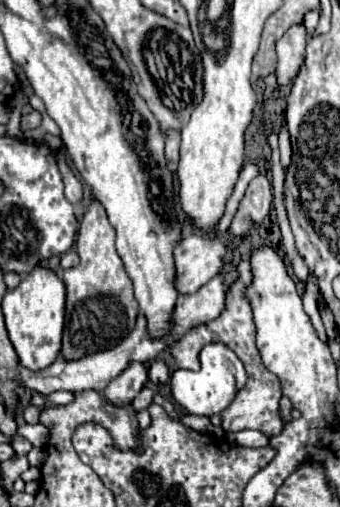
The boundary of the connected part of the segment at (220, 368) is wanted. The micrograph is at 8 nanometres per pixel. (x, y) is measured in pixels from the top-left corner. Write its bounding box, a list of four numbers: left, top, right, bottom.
[170,343,236,415]

